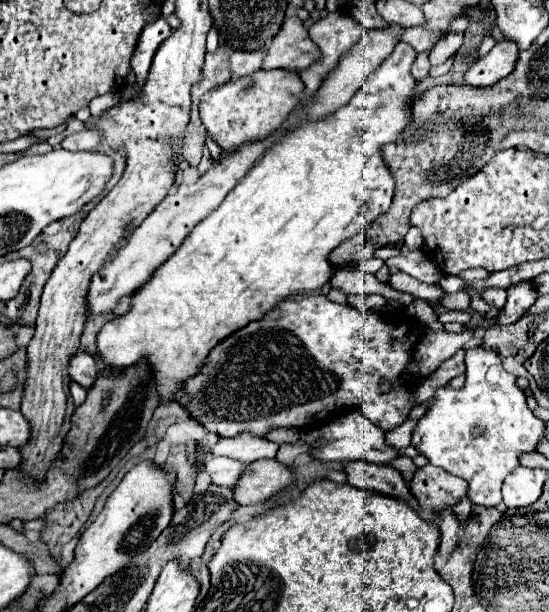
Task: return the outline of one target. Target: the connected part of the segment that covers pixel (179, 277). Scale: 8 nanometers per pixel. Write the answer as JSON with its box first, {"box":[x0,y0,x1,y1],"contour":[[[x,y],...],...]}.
{"box":[96,42,416,406],"contour":[[[406,42],[398,44],[394,54],[368,78],[364,88],[352,98],[350,104],[342,106],[338,112],[326,116],[324,120],[318,120],[318,122],[302,120],[302,124],[298,128],[282,134],[280,140],[266,154],[262,154],[260,160],[256,160],[256,164],[240,180],[240,184],[236,184],[236,188],[232,188],[228,192],[224,202],[186,236],[184,244],[160,268],[156,268],[156,272],[152,274],[152,280],[148,280],[148,284],[144,284],[144,288],[140,288],[140,292],[136,292],[136,296],[132,296],[130,310],[124,316],[118,316],[102,326],[102,330],[98,334],[96,356],[104,362],[104,368],[108,368],[108,364],[112,364],[112,368],[126,368],[128,364],[136,364],[136,360],[144,360],[144,356],[148,356],[148,360],[152,360],[152,368],[156,368],[156,384],[160,384],[160,406],[176,402],[176,392],[184,388],[184,380],[188,380],[188,376],[196,376],[196,372],[200,372],[200,364],[204,364],[204,360],[208,360],[208,352],[216,344],[220,344],[220,340],[224,340],[224,336],[244,328],[244,324],[250,324],[252,320],[260,320],[260,316],[264,316],[264,312],[270,312],[272,308],[276,308],[276,304],[280,300],[286,300],[292,294],[322,290],[324,284],[334,274],[334,268],[328,262],[328,254],[340,242],[344,242],[346,238],[352,238],[356,232],[360,232],[372,220],[376,220],[380,214],[384,214],[392,204],[394,178],[390,176],[390,170],[382,160],[380,146],[386,142],[398,140],[410,122],[410,100],[416,94],[416,80],[410,74],[410,66],[412,66],[414,58],[416,58],[416,50],[410,44],[406,44]]]}

